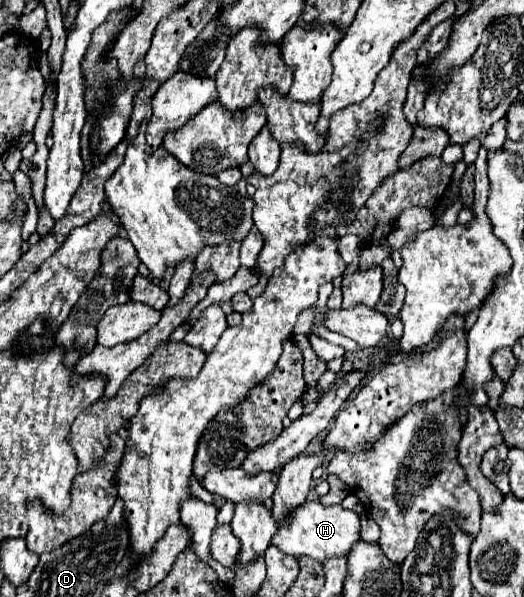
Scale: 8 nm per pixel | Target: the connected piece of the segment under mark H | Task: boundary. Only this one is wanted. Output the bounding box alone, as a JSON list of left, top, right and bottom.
[273,501,361,565]

